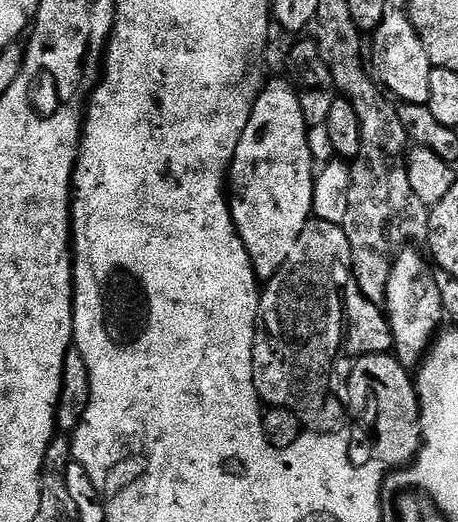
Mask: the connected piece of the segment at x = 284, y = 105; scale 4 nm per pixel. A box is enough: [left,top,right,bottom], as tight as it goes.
[229,79,316,281]

